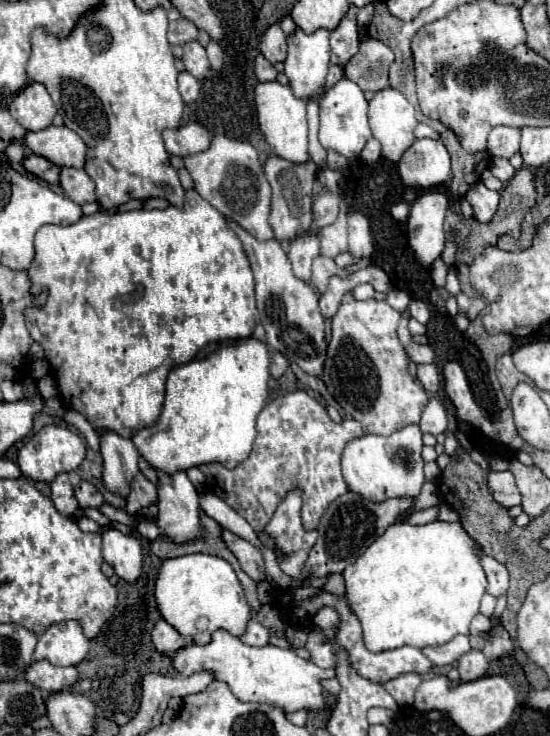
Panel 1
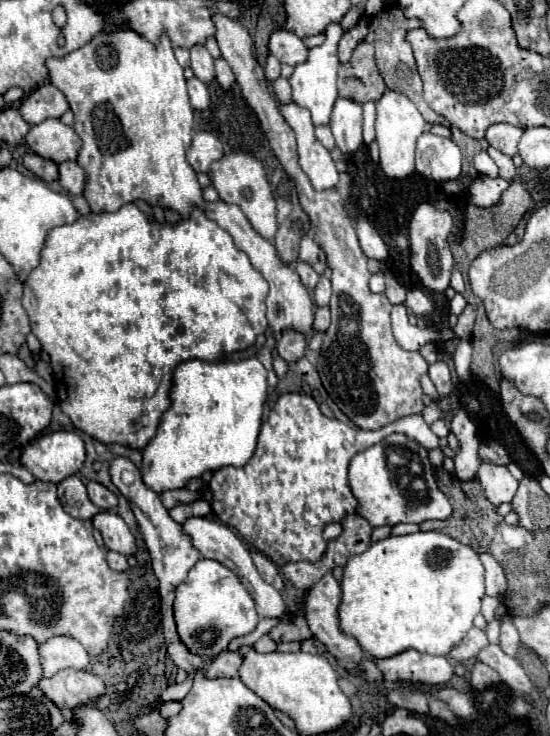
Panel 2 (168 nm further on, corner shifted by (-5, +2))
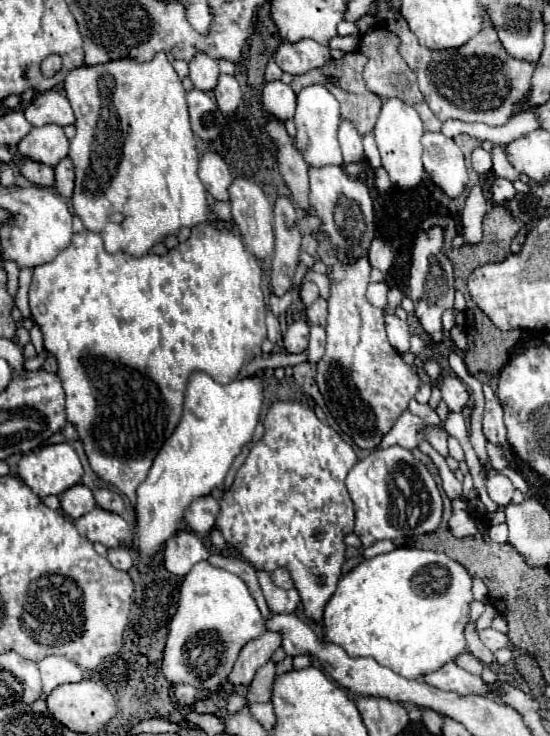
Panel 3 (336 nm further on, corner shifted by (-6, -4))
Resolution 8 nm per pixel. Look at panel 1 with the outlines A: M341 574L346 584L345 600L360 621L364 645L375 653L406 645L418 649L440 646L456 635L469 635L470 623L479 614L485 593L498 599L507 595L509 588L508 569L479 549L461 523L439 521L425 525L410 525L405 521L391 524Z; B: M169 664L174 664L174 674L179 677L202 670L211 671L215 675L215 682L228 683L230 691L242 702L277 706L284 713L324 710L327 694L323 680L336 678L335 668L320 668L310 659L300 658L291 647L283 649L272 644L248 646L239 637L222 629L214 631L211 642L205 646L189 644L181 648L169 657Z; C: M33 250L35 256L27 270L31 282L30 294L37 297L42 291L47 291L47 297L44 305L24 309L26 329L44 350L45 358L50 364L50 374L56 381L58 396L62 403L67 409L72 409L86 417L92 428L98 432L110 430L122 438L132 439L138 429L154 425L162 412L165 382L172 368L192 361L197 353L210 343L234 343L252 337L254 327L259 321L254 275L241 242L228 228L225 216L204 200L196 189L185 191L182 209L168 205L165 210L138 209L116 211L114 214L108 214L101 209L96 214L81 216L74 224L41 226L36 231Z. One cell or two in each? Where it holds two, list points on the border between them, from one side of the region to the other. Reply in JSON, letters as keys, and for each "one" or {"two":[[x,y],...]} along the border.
{"A":{"two":[[478,548],[476,554],[487,581],[484,588],[485,592]]},"B":"one","C":"one"}

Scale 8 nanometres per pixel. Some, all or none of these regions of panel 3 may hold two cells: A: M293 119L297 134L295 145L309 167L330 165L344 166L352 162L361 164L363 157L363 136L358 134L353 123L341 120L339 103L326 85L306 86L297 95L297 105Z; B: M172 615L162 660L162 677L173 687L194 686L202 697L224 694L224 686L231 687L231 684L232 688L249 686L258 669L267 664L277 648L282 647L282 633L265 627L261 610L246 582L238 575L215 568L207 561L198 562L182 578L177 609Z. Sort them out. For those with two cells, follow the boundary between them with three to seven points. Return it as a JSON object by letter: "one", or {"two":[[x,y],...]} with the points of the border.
{"A":{"two":[[341,120],[336,136],[343,165]]},"B":{"two":[[267,629],[258,637],[250,639],[241,648],[226,679],[228,685]]}}

